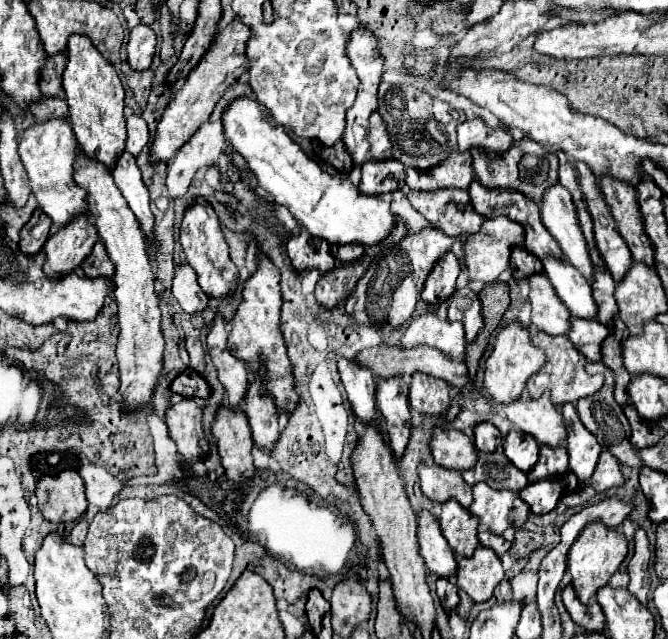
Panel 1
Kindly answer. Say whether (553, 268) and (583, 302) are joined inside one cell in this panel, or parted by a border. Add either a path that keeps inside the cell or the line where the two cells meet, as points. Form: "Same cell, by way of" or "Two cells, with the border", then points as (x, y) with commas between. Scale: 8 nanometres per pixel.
Same cell, by way of (572, 284)

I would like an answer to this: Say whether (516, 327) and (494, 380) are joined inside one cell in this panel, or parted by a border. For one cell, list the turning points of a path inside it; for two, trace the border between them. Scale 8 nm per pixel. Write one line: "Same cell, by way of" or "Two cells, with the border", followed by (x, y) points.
Same cell, by way of (501, 363), (498, 377)

